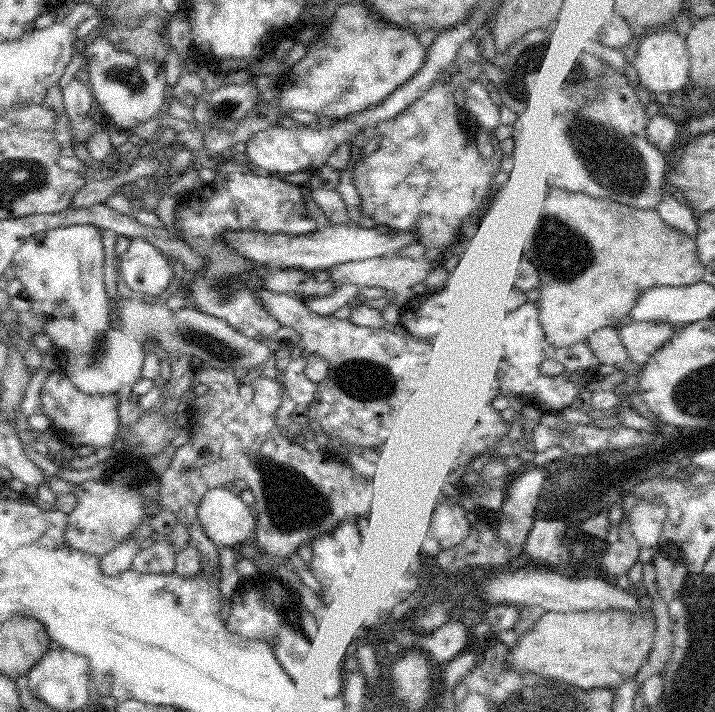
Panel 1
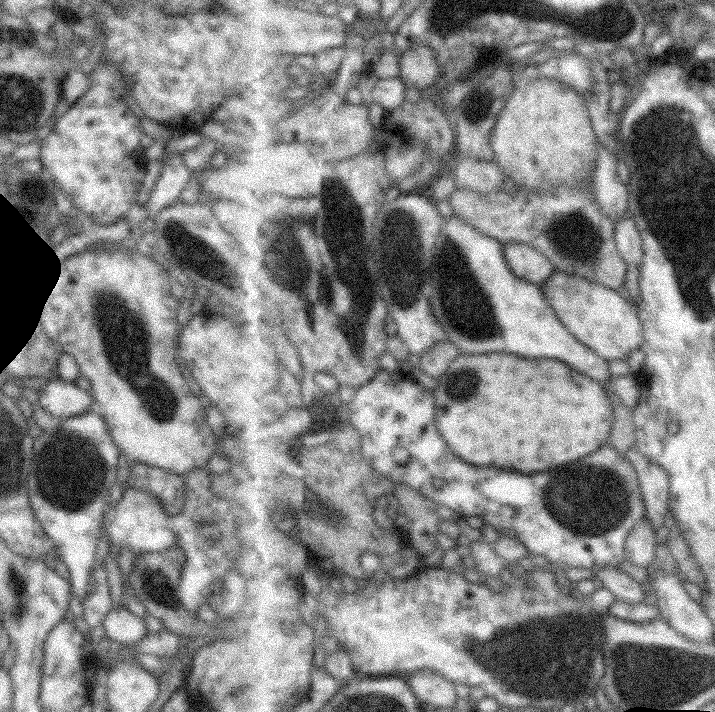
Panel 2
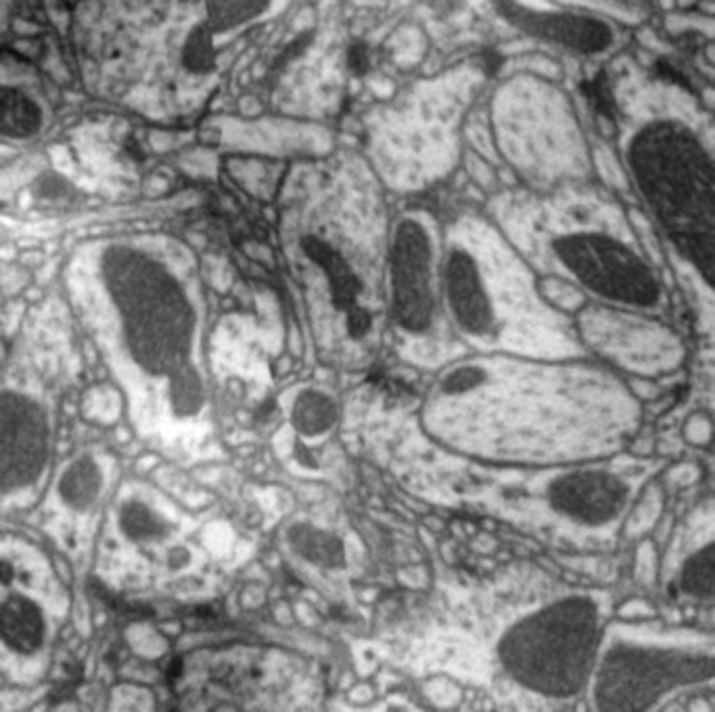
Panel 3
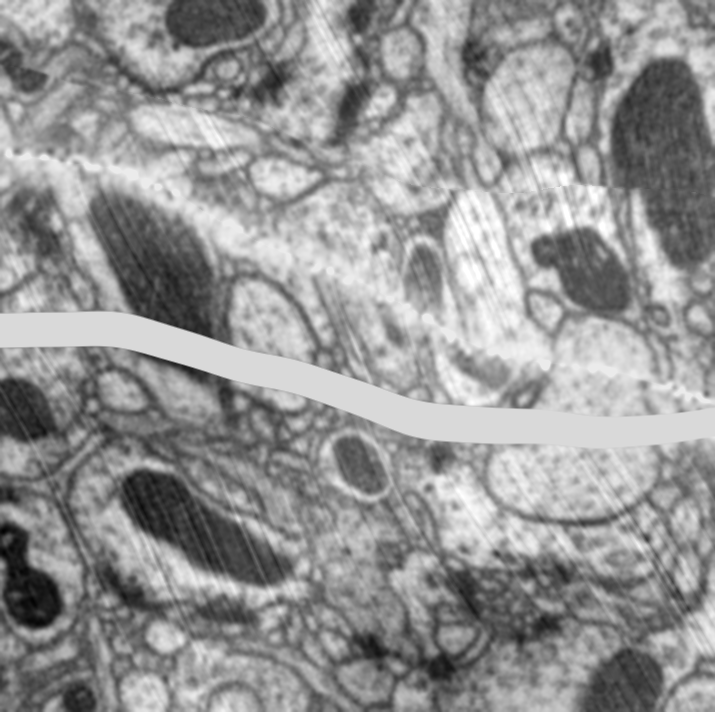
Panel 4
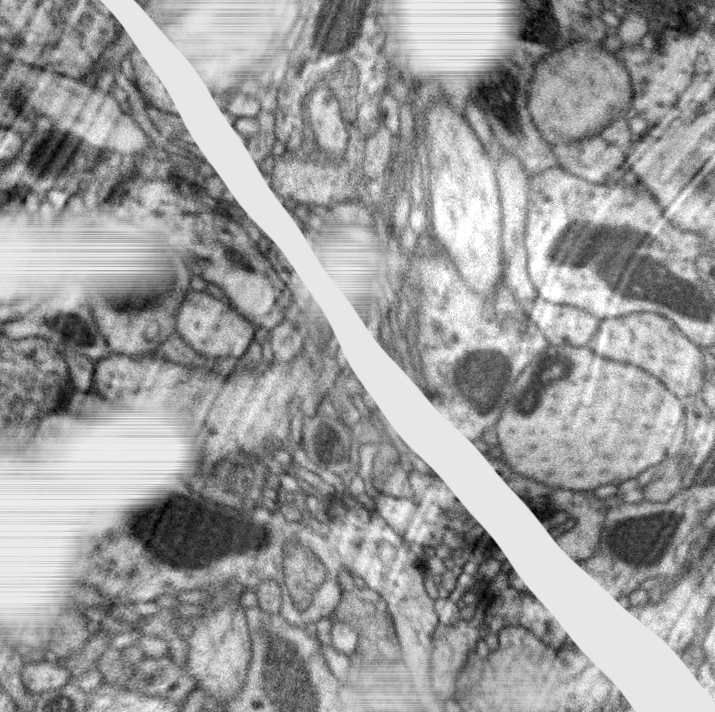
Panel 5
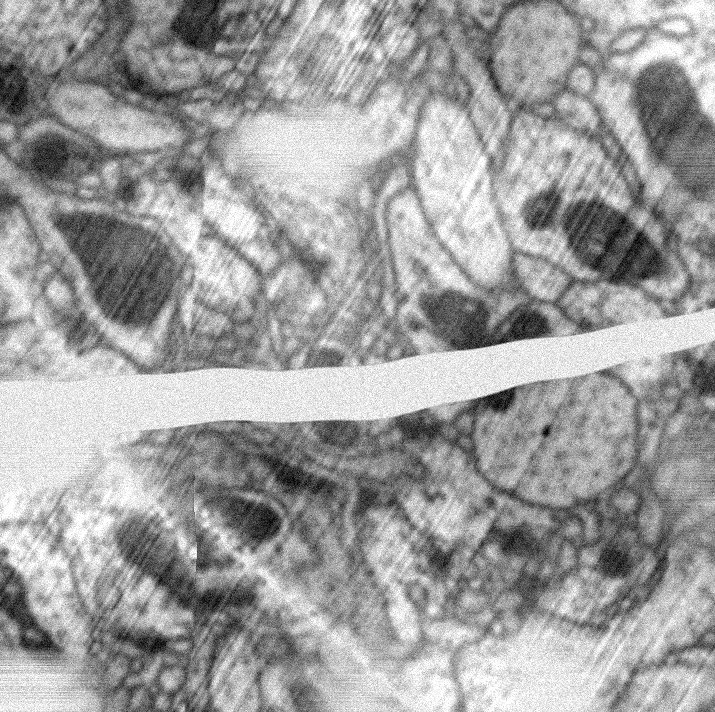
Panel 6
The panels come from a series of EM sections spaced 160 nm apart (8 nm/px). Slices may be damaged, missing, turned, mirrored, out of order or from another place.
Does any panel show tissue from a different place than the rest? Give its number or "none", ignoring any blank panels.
1

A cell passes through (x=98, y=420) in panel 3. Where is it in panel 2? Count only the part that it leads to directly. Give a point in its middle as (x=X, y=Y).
(x=60, y=398)

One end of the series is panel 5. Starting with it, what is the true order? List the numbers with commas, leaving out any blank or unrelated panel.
5, 6, 4, 3, 2

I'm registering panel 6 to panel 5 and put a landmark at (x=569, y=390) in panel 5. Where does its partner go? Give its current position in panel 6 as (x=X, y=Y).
(x=549, y=386)

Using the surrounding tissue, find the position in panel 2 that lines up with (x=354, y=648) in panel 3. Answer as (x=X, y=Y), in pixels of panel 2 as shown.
(x=342, y=612)

